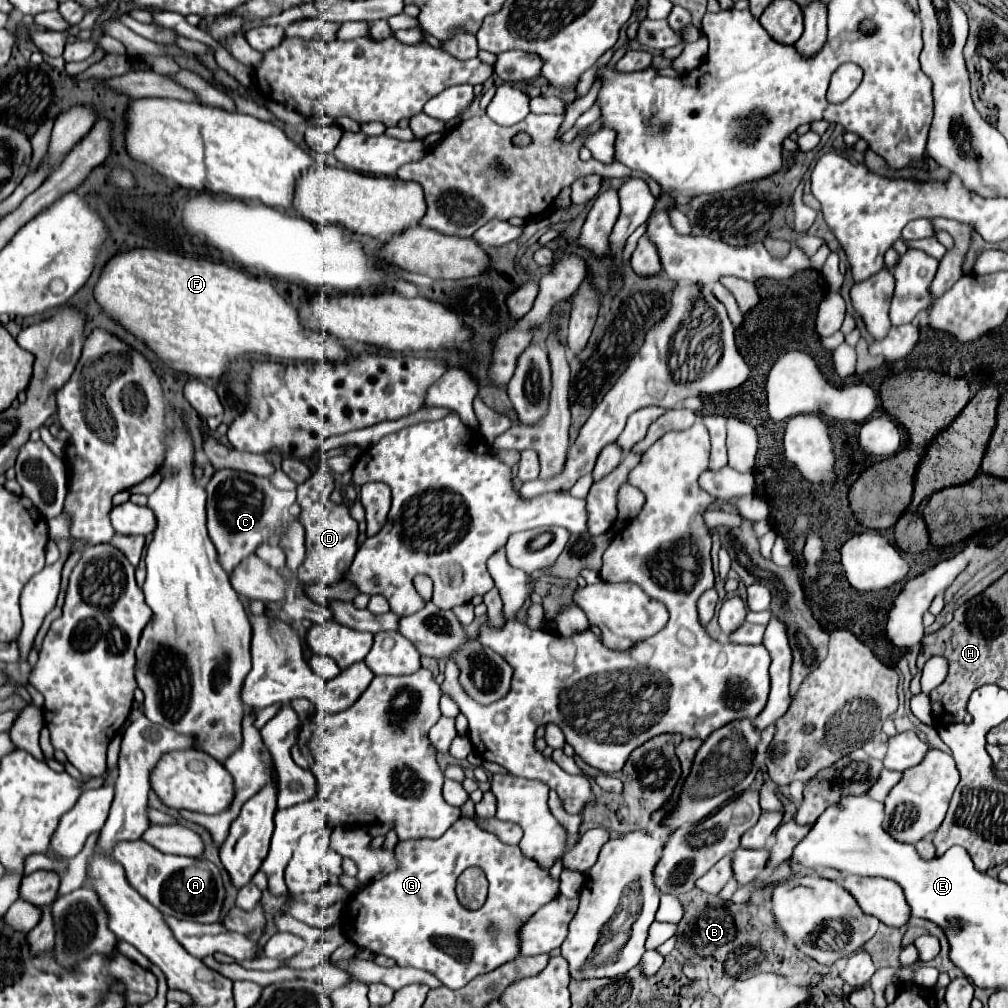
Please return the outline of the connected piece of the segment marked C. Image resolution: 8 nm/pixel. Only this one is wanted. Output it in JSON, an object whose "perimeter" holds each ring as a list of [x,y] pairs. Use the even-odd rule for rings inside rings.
{"perimeter":[[[215,470],[205,486],[207,490],[207,532],[217,548],[219,564],[225,572],[231,572],[239,560],[253,554],[253,550],[267,542],[283,524],[281,516],[287,516],[287,508],[295,502],[295,492],[277,490],[267,478],[237,470]]]}

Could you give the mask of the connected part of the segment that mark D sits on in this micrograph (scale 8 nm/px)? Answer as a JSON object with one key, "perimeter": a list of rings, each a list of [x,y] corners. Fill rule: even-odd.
{"perimeter":[[[323,464],[311,478],[297,486],[297,504],[301,506],[299,522],[305,528],[305,560],[299,566],[299,580],[307,584],[337,584],[341,576],[351,566],[357,552],[357,522],[353,520],[349,506],[331,502],[331,492],[335,484]]]}

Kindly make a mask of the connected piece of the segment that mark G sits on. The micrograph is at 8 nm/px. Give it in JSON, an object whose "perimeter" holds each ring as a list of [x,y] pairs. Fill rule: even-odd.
{"perimeter":[[[459,818],[441,838],[433,840],[409,840],[399,842],[395,848],[395,858],[399,868],[379,880],[369,882],[359,888],[345,904],[345,914],[341,920],[347,940],[353,940],[359,948],[369,948],[375,954],[385,954],[393,958],[399,966],[411,966],[427,970],[437,976],[443,986],[459,990],[467,986],[475,976],[491,972],[519,956],[519,924],[533,916],[543,904],[551,902],[559,894],[559,880],[553,880],[549,872],[543,872],[531,858],[519,852],[519,846],[503,844],[495,834],[483,832],[473,820]],[[467,866],[479,866],[489,880],[489,896],[485,904],[477,910],[467,910],[455,896],[457,876]]]}

